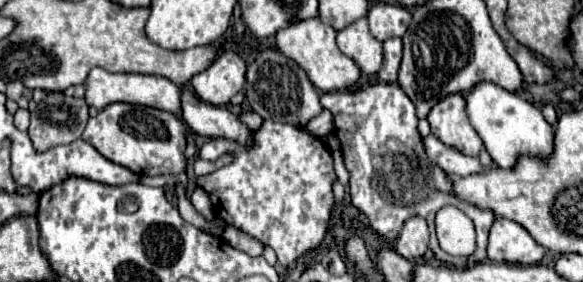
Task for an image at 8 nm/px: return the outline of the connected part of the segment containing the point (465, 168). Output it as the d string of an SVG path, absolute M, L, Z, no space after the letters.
M434 136L422 138L422 146L424 146L428 158L436 166L440 166L450 178L460 178L460 176L470 176L470 174L482 172L482 166L478 162L478 158L464 156L462 152L458 152L458 150L446 146L446 144L442 144Z

